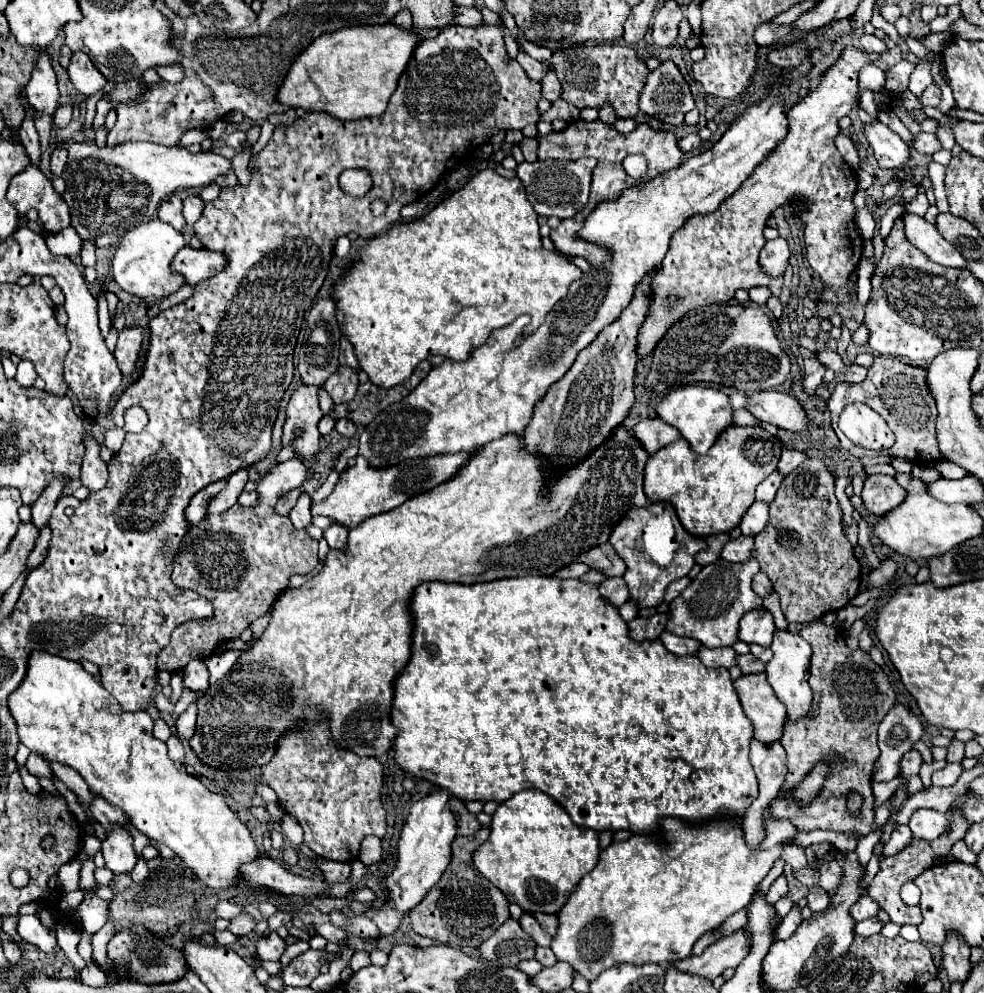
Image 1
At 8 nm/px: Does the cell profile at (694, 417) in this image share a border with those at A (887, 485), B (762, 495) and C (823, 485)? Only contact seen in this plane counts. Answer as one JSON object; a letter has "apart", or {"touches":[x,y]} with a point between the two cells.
{"A":"apart","B":"apart","C":"apart"}

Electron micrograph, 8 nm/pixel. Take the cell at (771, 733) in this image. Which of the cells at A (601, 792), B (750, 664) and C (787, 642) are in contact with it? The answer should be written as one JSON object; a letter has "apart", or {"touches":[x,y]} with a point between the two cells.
{"A":{"touches":[743,709]},"B":{"touches":[753,673]},"C":{"touches":[775,696]}}

